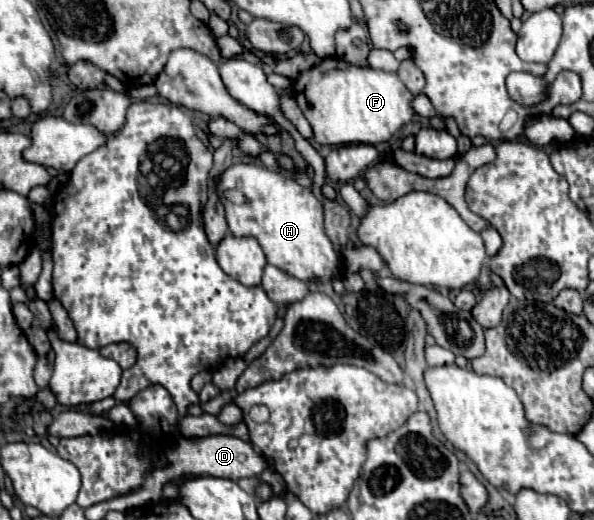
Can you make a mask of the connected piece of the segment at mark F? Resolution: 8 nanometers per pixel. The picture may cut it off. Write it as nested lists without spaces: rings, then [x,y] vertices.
[[[327,57],[303,71],[293,83],[293,97],[313,127],[321,145],[385,143],[413,117],[413,95],[399,81],[397,73],[359,67],[339,57]]]

